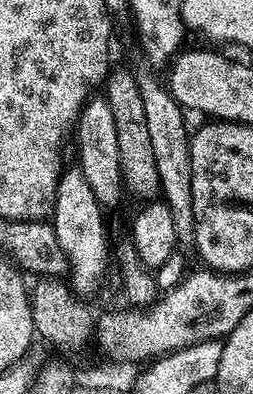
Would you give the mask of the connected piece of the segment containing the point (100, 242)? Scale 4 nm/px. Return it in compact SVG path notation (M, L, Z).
M67 165L58 177L52 225L56 238L60 240L60 248L64 248L70 261L69 281L73 289L82 296L86 296L89 290L94 290L101 284L102 277L106 274L106 262L108 266L112 258L112 246L109 241L106 243L106 222L102 219L102 213L104 207L92 192L80 166Z

